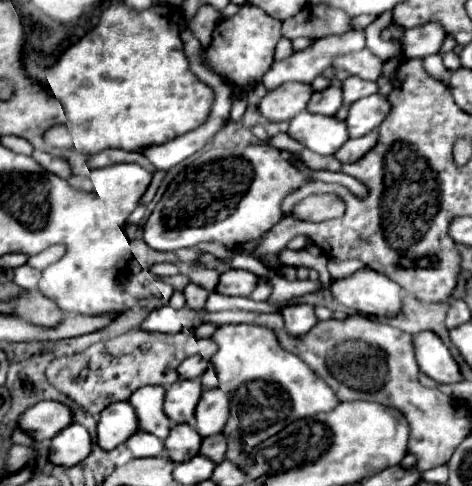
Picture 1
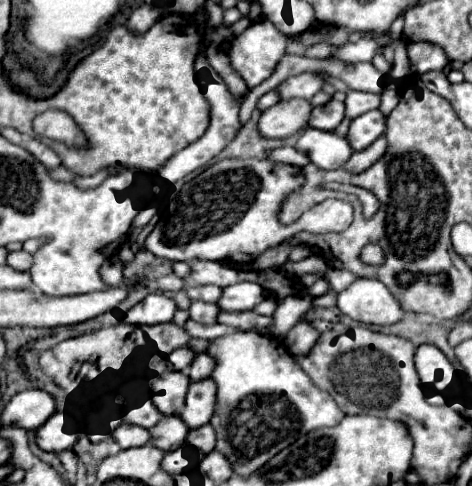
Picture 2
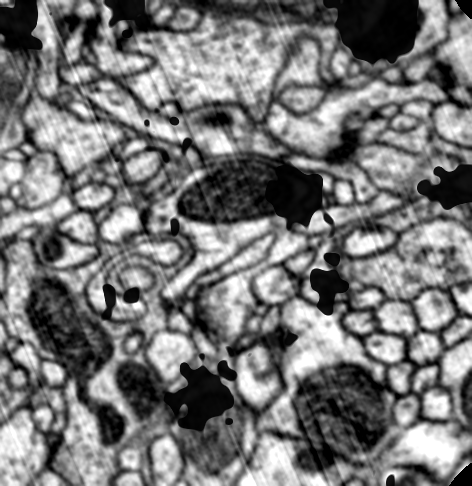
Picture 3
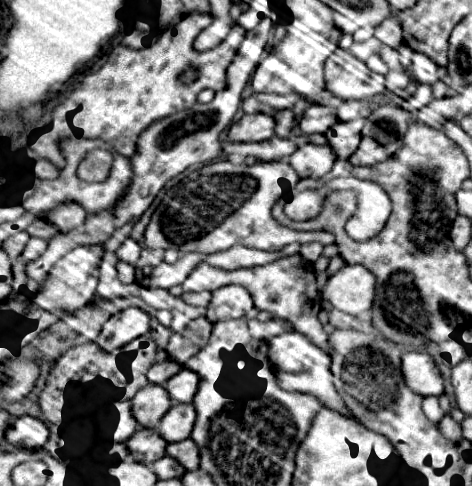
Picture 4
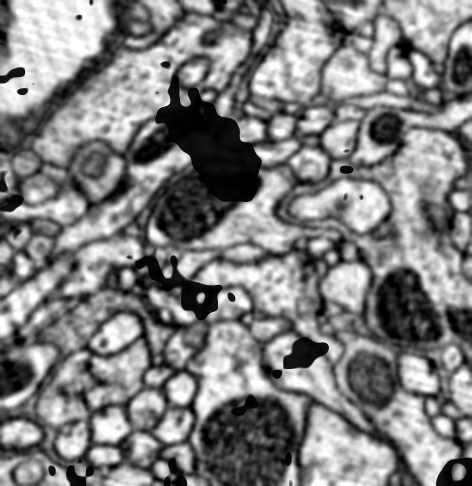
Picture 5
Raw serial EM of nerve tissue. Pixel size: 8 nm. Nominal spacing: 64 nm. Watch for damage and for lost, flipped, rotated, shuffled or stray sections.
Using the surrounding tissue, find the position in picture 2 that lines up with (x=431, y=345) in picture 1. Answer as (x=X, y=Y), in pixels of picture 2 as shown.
(x=438, y=358)

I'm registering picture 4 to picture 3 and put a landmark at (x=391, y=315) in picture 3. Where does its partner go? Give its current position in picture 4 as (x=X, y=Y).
(x=157, y=396)

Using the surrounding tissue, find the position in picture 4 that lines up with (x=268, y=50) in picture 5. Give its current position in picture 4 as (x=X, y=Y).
(x=268, y=50)

